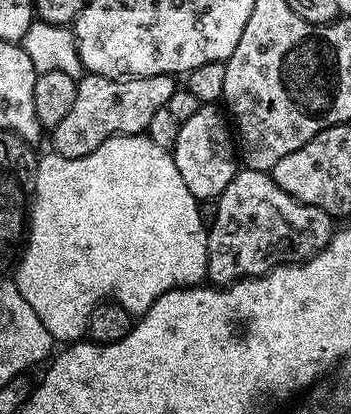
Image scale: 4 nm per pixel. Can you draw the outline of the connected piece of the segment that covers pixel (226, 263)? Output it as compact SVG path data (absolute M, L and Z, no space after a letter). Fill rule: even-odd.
M240 168L235 178L217 198L217 219L207 234L207 276L216 286L226 287L245 277L260 277L279 265L302 263L315 253L322 253L333 236L333 218L316 205L306 205L281 191L270 172Z

